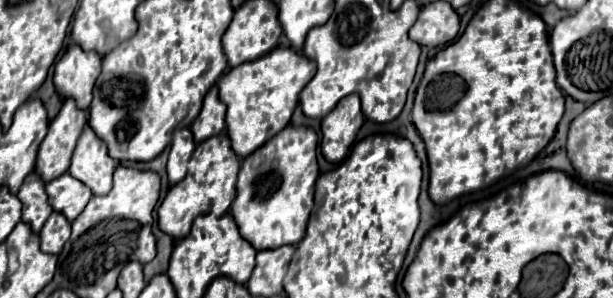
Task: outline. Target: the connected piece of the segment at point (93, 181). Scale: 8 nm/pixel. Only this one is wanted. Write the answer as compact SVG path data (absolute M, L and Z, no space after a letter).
M86 125L72 155L68 173L88 185L94 195L106 195L112 189L112 173L116 161L108 155L108 149L100 137Z

